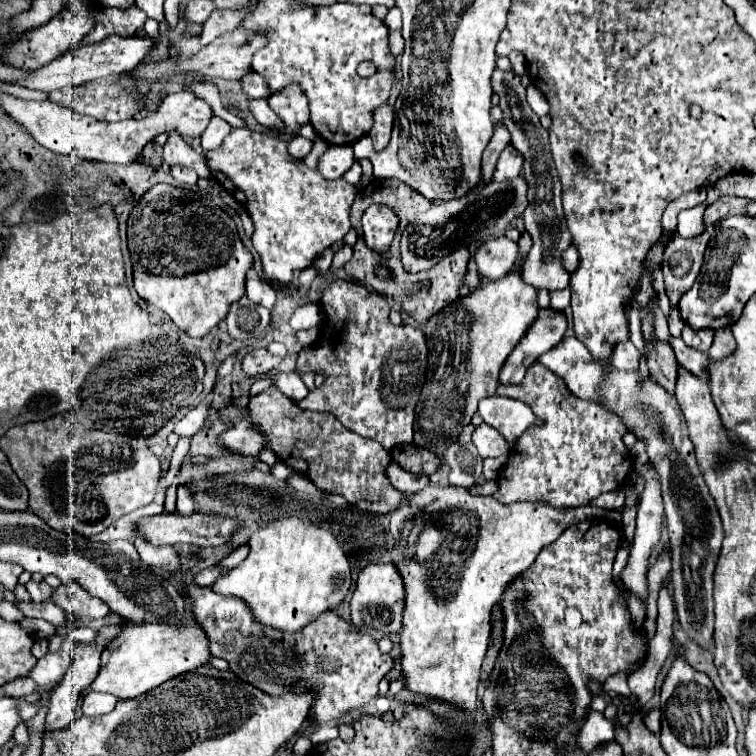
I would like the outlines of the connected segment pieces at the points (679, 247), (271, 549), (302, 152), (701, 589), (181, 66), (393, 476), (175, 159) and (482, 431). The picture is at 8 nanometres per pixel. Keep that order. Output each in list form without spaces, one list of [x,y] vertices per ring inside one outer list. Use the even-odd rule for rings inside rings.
[[[704,232],[690,240],[674,236],[666,246],[662,258],[662,272],[666,282],[666,296],[670,298],[670,304],[674,308],[678,306],[680,296],[694,284],[710,238],[710,232]]]
[[[292,516],[272,518],[250,536],[248,546],[250,546],[248,558],[242,564],[238,564],[232,572],[216,580],[212,588],[222,596],[242,598],[252,608],[256,622],[260,622],[262,626],[278,628],[284,632],[296,632],[314,618],[318,618],[318,614],[322,614],[324,610],[330,610],[336,604],[340,604],[340,600],[346,596],[350,588],[348,558],[340,548],[338,540],[334,538],[334,534],[322,528],[320,524],[298,520]]]
[[[294,136],[292,142],[288,144],[288,152],[290,152],[294,158],[304,158],[310,150],[312,150],[312,140],[302,138],[302,136]]]
[[[564,338],[552,350],[538,360],[556,376],[560,376],[574,398],[598,402],[608,412],[622,418],[628,430],[646,444],[648,462],[660,478],[660,490],[664,498],[664,512],[668,518],[668,534],[672,544],[672,586],[678,620],[684,632],[706,646],[714,632],[714,600],[712,600],[712,574],[720,554],[724,530],[720,522],[714,498],[710,498],[708,486],[700,474],[694,446],[688,438],[686,420],[672,394],[658,392],[656,384],[648,380],[642,390],[640,384],[626,384],[626,374],[614,368],[606,368],[604,362],[592,358],[590,350],[578,338]],[[654,388],[654,400],[646,398],[646,392]]]
[[[244,26],[236,28],[234,32],[222,34],[216,40],[212,40],[208,46],[204,46],[192,60],[180,60],[176,64],[178,72],[198,72],[206,78],[226,78],[226,80],[240,80],[250,70],[252,54],[268,44],[268,34],[252,34],[252,30],[244,30]]]
[[[390,462],[390,466],[386,468],[386,474],[388,474],[390,482],[404,494],[416,494],[430,482],[428,476],[424,476],[424,474],[408,474],[396,462]]]
[[[178,130],[168,132],[168,140],[166,140],[166,146],[162,150],[166,164],[192,164],[194,154],[196,152],[182,140]]]
[[[480,424],[474,430],[472,442],[478,448],[478,454],[482,458],[496,458],[496,456],[504,456],[504,454],[510,452],[508,440],[488,424]]]

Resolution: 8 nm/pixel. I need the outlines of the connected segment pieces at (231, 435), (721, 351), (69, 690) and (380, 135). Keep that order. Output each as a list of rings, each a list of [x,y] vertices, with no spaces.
[[[242,416],[240,424],[228,428],[222,436],[220,436],[220,444],[238,452],[238,454],[244,454],[244,456],[252,456],[256,458],[258,452],[266,446],[266,440],[264,436],[260,434],[254,434],[250,428],[250,422],[246,420],[246,416]]]
[[[725,327],[715,331],[712,343],[712,358],[726,358],[728,354],[732,354],[736,348],[734,336],[730,332],[730,327]]]
[[[122,622],[118,624],[106,624],[100,628],[98,638],[94,644],[78,644],[70,638],[64,640],[62,648],[70,654],[72,662],[68,666],[68,672],[64,676],[64,680],[52,690],[52,696],[48,700],[48,712],[46,712],[46,720],[44,720],[44,732],[54,732],[54,730],[64,730],[68,728],[68,724],[74,722],[74,718],[80,712],[80,702],[82,702],[82,692],[90,686],[90,682],[96,678],[98,668],[100,668],[100,652],[104,650],[104,644],[110,642],[118,632],[122,630]]]
[[[388,104],[378,106],[374,110],[374,126],[370,130],[370,138],[374,140],[374,150],[382,150],[388,144],[392,124],[394,124],[394,110]]]

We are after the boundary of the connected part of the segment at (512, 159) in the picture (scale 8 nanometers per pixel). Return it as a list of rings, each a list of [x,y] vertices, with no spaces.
[[[512,146],[506,148],[498,158],[492,182],[506,182],[508,178],[518,178],[522,166],[524,166],[524,156],[516,152]]]

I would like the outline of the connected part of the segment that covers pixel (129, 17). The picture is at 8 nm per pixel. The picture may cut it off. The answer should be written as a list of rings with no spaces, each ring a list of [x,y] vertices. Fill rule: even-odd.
[[[94,4],[94,8],[100,12],[98,20],[96,20],[96,28],[94,28],[94,34],[90,34],[84,44],[88,42],[98,42],[106,36],[112,36],[112,34],[124,34],[124,36],[132,36],[136,34],[136,30],[140,26],[144,26],[146,22],[146,14],[140,10],[140,8],[126,8],[126,10],[118,10],[118,8],[100,8]]]

